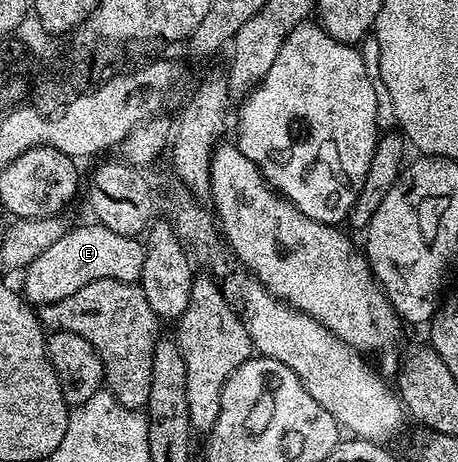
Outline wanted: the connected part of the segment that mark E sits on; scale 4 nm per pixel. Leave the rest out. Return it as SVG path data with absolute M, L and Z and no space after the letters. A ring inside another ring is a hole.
M90 222L80 228L68 227L64 236L57 238L41 258L33 261L22 273L23 288L21 295L28 304L42 306L61 302L61 298L69 298L77 294L89 282L97 278L117 278L135 282L142 274L144 245L136 237L117 234L104 224Z

